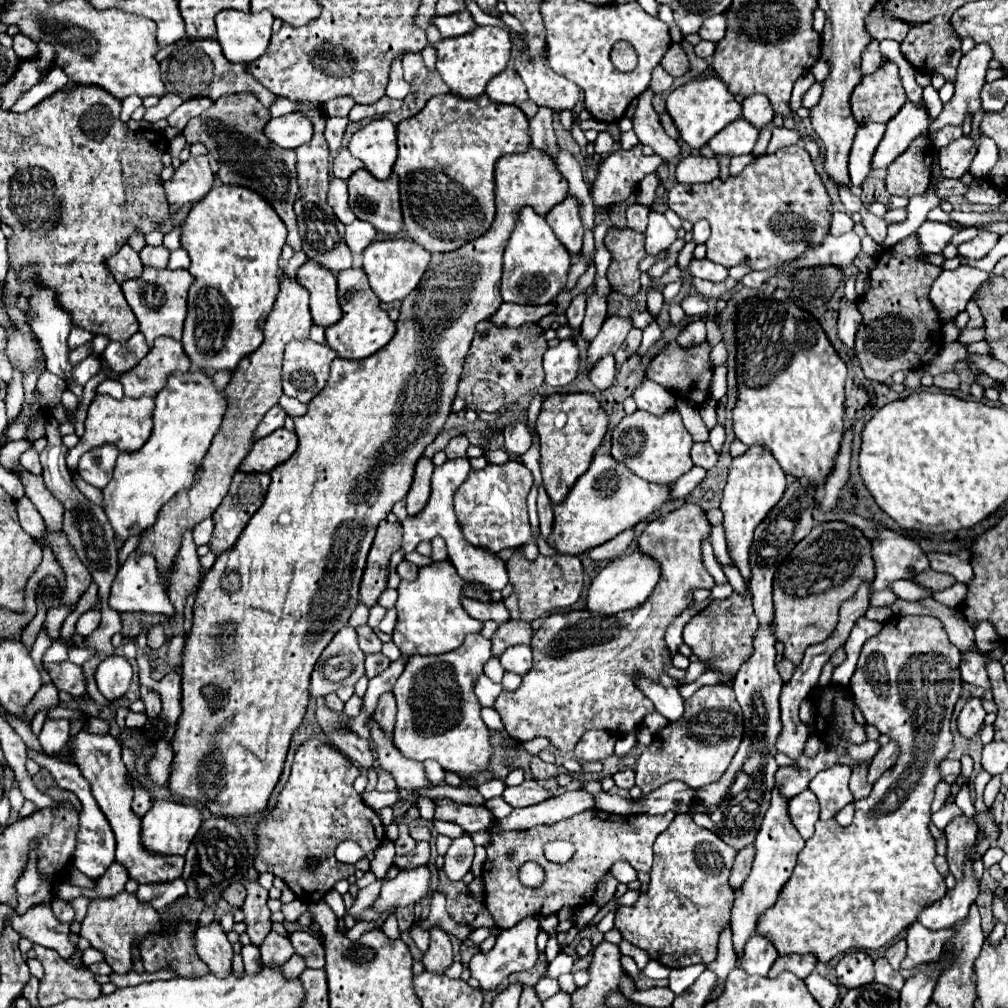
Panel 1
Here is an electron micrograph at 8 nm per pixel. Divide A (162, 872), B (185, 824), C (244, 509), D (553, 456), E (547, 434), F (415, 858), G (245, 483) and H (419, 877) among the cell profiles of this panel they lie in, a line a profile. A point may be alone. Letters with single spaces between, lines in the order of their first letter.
A
B
C G
D E
F
H

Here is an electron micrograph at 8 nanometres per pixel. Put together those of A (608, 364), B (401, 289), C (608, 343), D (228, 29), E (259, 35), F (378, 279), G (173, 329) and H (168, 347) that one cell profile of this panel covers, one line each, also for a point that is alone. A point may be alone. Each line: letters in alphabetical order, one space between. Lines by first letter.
A
B F
C
D E
G
H

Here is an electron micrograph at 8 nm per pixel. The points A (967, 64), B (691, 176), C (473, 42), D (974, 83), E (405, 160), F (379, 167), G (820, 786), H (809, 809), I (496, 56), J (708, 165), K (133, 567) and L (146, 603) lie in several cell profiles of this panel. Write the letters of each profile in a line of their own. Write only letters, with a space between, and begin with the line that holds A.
A D
B J
C I
E
F
G
H
K L

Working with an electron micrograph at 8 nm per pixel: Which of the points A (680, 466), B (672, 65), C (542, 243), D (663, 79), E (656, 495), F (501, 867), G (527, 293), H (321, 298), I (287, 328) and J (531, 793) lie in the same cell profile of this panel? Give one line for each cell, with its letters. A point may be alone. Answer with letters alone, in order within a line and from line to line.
A
B
C G
D
E
F
H
I
J

